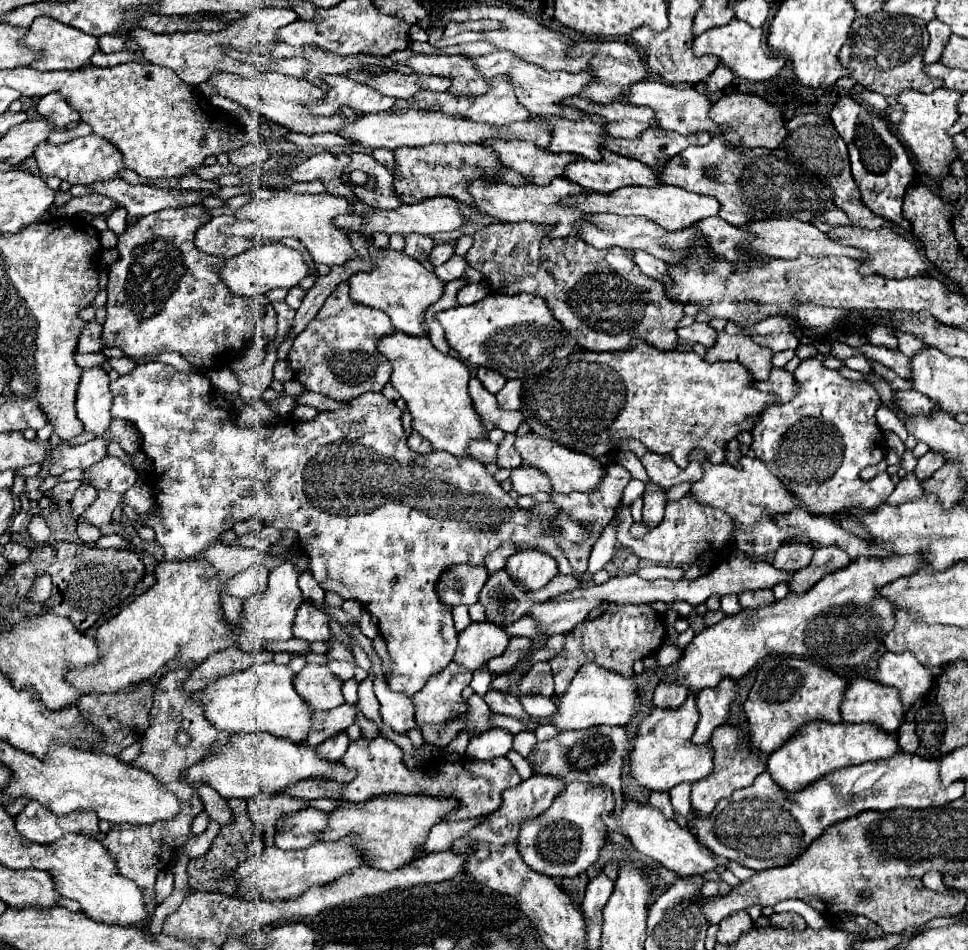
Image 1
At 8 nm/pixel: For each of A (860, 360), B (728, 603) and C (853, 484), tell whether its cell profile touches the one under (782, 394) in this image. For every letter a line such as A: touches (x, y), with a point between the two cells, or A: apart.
A: apart
B: apart
C: touches (794, 392)

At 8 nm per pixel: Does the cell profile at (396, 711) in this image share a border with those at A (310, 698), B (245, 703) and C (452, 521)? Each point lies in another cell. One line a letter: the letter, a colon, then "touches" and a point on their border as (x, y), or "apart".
A: apart
B: apart
C: touches (394, 691)

